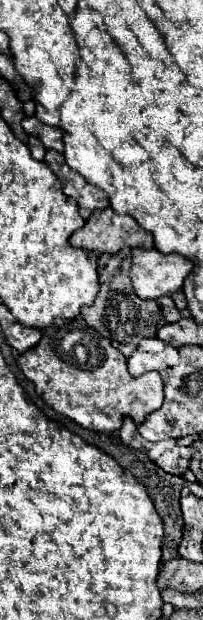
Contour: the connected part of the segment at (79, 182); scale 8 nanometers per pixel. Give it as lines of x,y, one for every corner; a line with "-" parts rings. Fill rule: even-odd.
72,174
72,178
64,184
66,186
66,194
72,196
78,202
80,208
80,216
86,220
94,210
104,210
110,206
108,196
98,190
96,186
90,186
80,174

